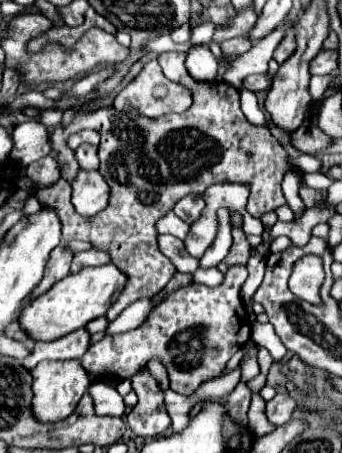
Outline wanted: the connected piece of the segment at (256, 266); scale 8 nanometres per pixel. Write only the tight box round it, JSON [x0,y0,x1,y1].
[241,244,269,308]

